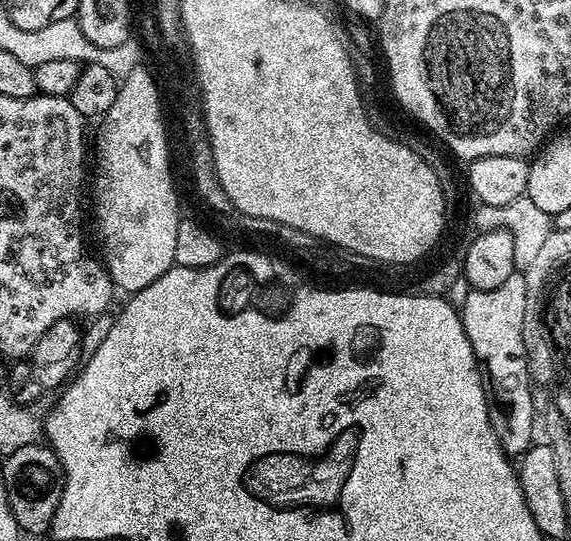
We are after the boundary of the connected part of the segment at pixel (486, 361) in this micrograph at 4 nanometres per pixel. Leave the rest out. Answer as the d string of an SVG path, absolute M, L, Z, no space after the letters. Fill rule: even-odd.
M515 274L507 278L495 290L479 290L470 288L467 294L467 302L459 305L461 321L465 327L473 353L477 355L477 363L483 369L487 377L487 388L491 393L489 417L493 423L495 434L499 438L502 447L507 450L521 448L525 450L532 445L531 428L535 417L535 408L532 404L532 378L529 377L529 360L527 346L523 338L523 318L526 313L527 282L524 275Z

